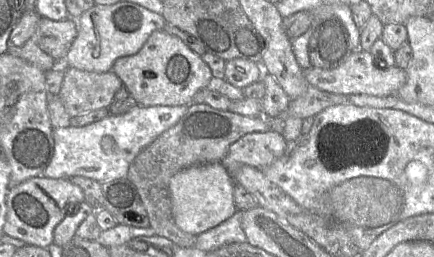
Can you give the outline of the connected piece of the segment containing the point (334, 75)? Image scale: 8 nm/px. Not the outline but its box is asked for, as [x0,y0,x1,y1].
[304,49,406,96]

